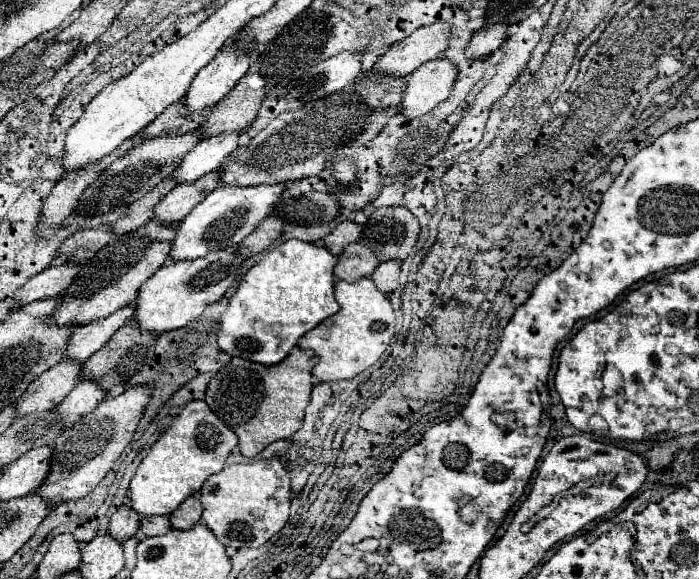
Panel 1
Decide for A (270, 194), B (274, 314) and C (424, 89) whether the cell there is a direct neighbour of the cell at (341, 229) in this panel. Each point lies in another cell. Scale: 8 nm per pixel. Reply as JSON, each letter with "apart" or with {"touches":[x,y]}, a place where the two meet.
{"A":"apart","B":{"touches":[328,250]},"C":"apart"}

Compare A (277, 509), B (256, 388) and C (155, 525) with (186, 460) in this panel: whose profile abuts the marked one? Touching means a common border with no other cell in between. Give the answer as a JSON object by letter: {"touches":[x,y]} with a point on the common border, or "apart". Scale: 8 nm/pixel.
{"A":{"touches":[210,476]},"B":{"touches":[224,423]},"C":{"touches":[155,514]}}

